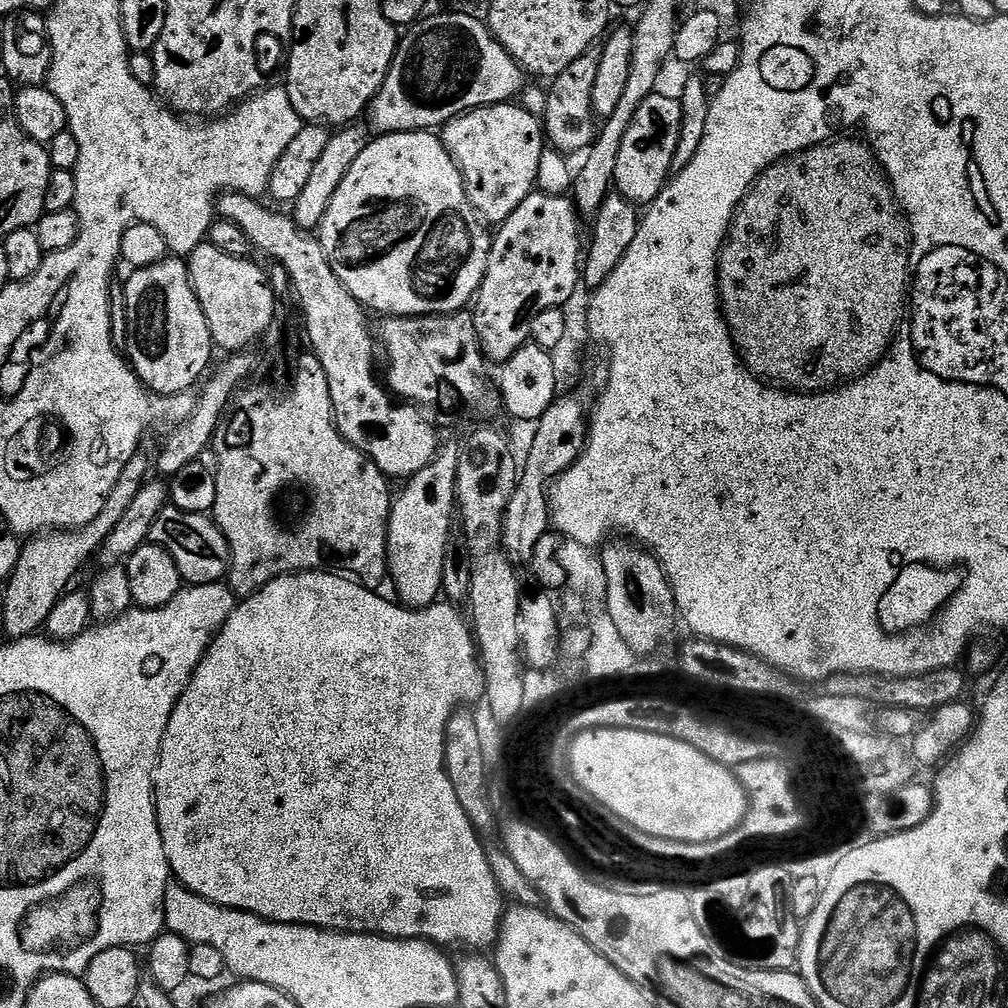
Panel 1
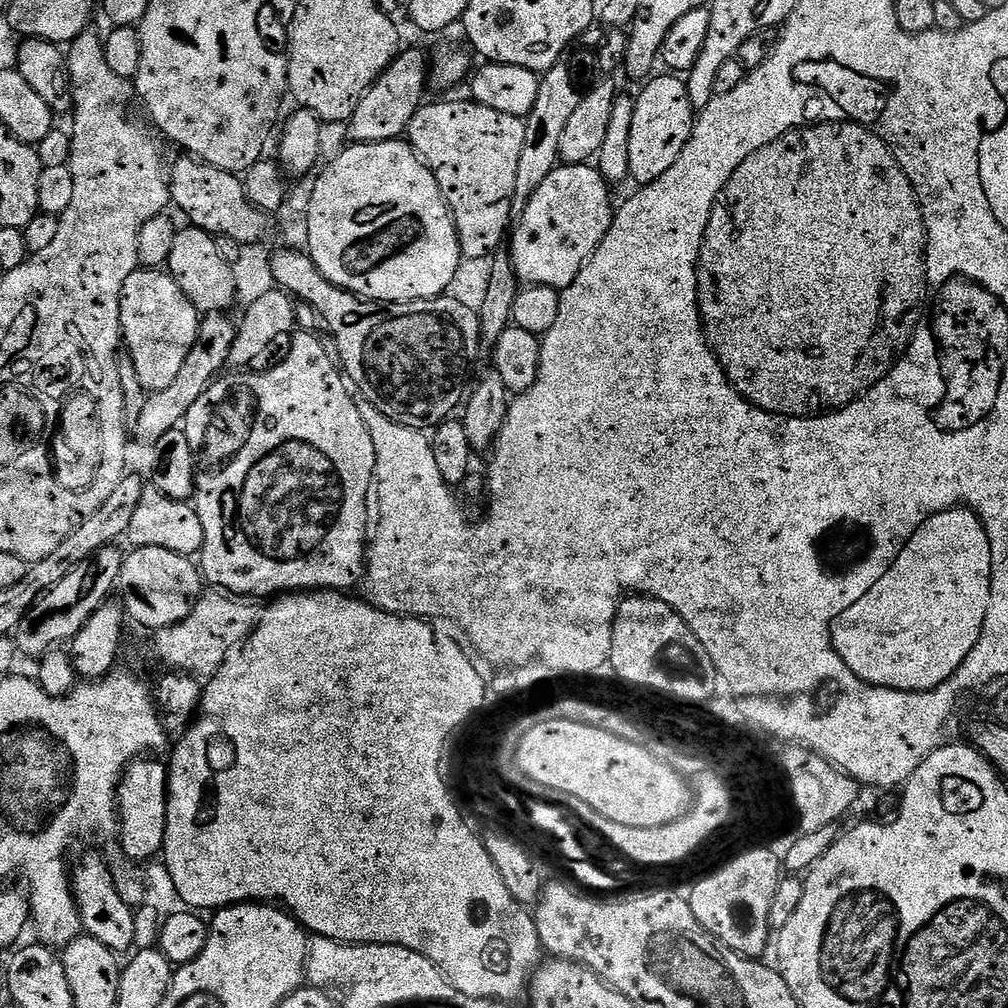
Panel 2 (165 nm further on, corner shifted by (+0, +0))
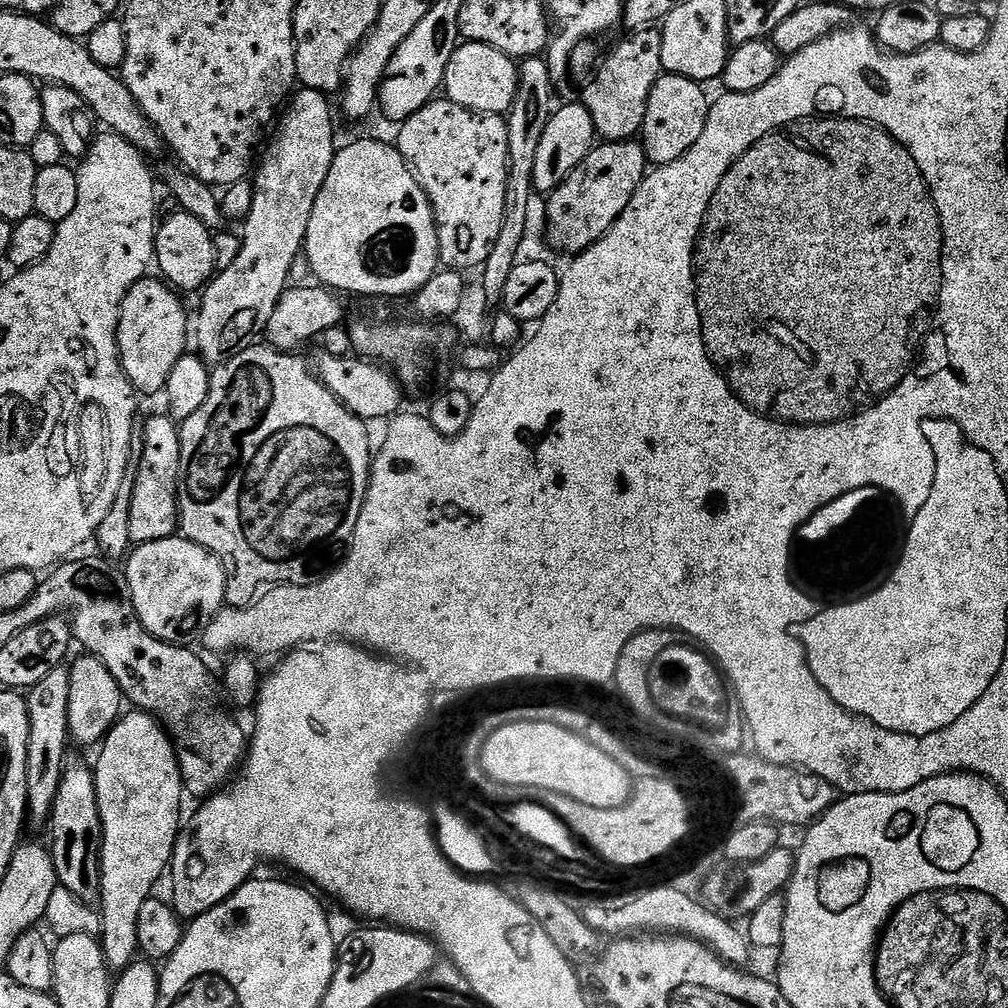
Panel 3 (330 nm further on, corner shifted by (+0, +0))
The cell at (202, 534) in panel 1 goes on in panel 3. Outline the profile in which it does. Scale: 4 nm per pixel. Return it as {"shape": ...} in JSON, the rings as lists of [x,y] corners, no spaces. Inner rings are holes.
{"shape":[[[167,414],[143,421],[144,449],[141,468],[134,483],[130,502],[130,538],[133,545],[161,540],[173,535],[178,528],[176,486],[180,479],[180,429]]]}

